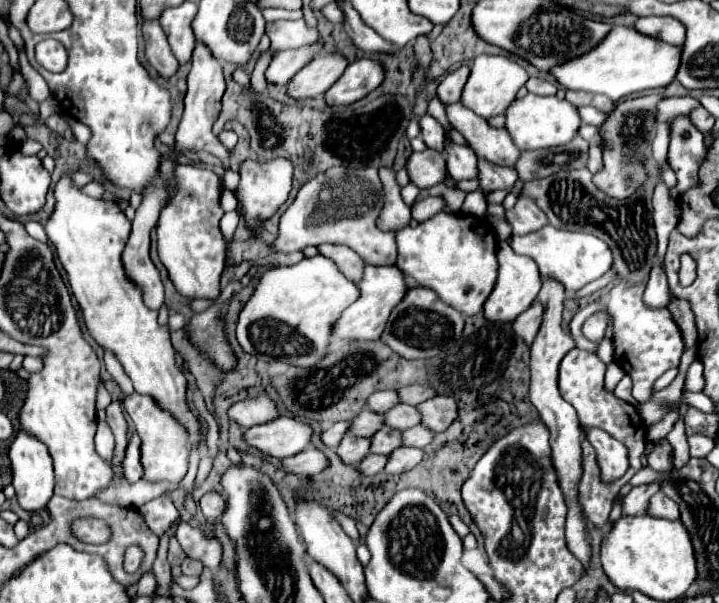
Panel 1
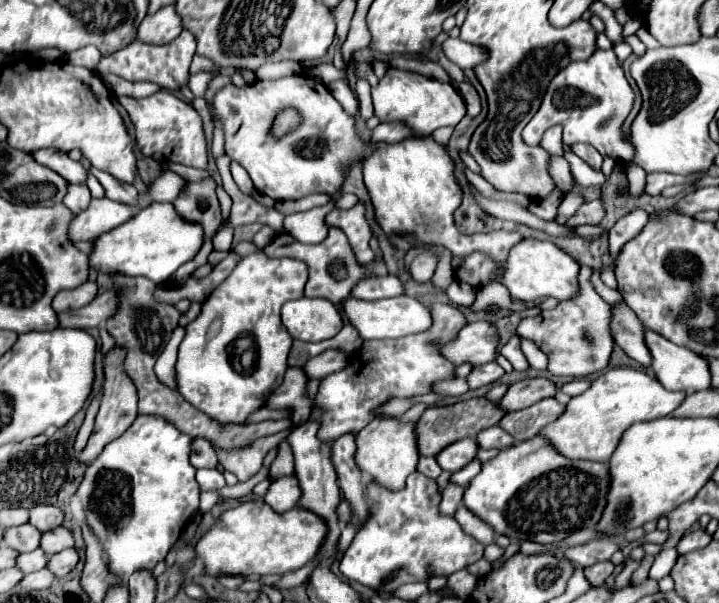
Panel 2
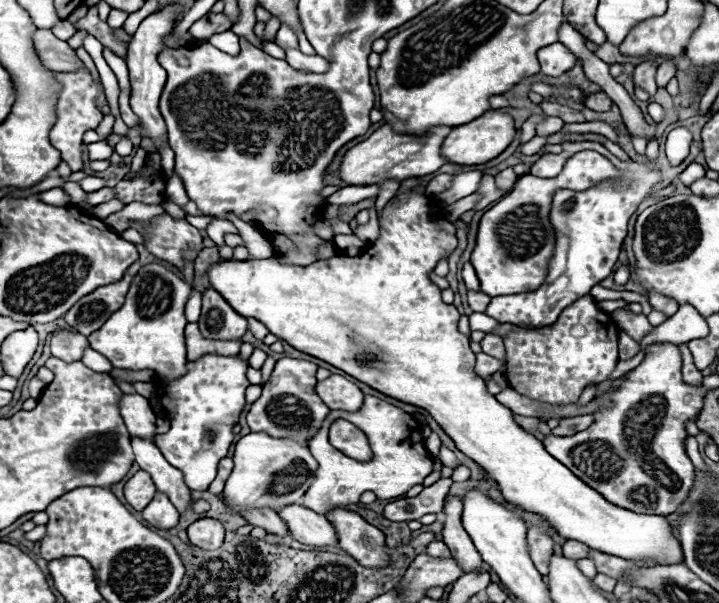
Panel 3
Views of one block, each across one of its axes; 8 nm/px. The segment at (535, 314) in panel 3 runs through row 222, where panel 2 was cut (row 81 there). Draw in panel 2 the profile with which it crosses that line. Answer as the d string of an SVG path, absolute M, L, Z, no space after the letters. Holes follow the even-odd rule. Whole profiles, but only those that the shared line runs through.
M596 50L584 62L570 62L550 82L540 110L522 130L522 138L528 146L538 146L542 134L554 126L564 126L564 144L586 142L592 144L600 154L608 154L616 160L632 160L632 146L624 140L620 128L632 110L634 92L624 76L624 70L614 50Z

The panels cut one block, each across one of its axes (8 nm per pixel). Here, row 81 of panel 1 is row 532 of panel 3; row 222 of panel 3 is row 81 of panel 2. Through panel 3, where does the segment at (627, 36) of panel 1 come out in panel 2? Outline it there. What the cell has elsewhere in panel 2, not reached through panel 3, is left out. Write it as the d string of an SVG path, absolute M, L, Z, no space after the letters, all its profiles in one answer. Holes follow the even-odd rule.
M392 68L392 74L386 74L374 88L374 114L382 122L402 120L420 136L430 136L440 126L456 126L464 118L466 106L464 98L452 84L438 82L416 72Z

